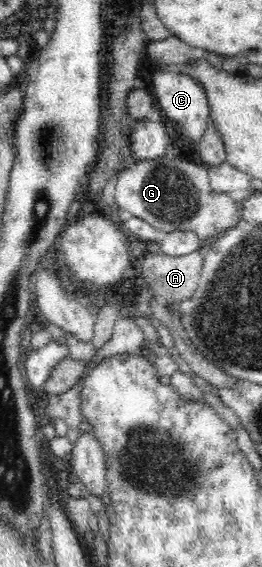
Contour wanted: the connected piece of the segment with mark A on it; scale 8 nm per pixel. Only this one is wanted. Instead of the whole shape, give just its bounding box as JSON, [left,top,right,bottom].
[142,251,202,307]

